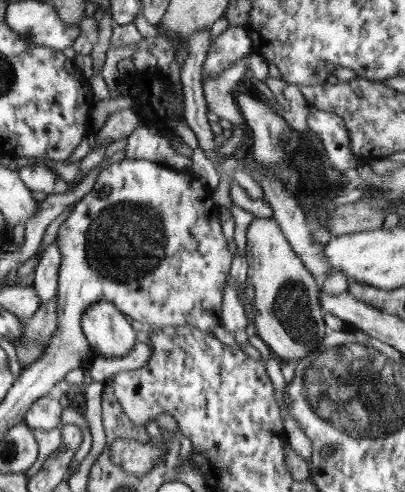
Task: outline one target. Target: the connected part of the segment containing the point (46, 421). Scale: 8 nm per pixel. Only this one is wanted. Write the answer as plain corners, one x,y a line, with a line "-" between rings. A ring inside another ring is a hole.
48,396
38,398
26,411
23,421
31,429
52,430
61,425
60,416
62,416
62,410
62,404
58,402
58,399

